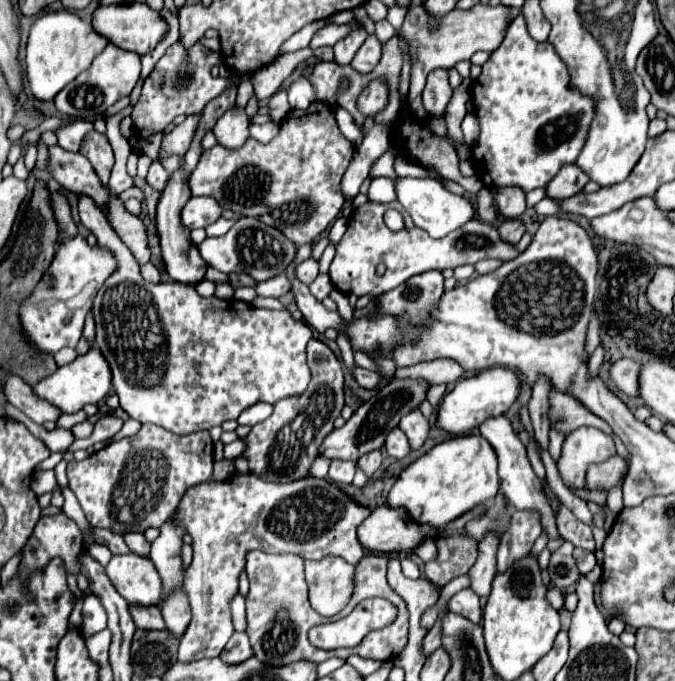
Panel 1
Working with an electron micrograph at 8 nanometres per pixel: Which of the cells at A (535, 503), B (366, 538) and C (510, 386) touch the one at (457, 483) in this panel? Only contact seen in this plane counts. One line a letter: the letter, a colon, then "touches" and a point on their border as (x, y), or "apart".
A: touches (496, 458)
B: touches (410, 517)
C: touches (459, 436)

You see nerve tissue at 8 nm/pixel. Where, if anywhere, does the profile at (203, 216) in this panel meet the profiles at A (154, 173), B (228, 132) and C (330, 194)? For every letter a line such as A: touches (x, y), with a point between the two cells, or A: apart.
A: apart
B: apart
C: touches (211, 197)

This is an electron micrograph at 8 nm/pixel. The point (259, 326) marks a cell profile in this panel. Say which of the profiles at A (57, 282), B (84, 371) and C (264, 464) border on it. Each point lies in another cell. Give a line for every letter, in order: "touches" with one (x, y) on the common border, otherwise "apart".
A: touches (110, 275)
B: touches (108, 364)
C: touches (309, 376)

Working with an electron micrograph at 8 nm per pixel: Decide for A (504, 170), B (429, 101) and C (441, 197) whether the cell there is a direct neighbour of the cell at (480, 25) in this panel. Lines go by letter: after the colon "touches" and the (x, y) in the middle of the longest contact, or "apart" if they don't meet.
A: touches (502, 39)
B: touches (424, 87)
C: apart

